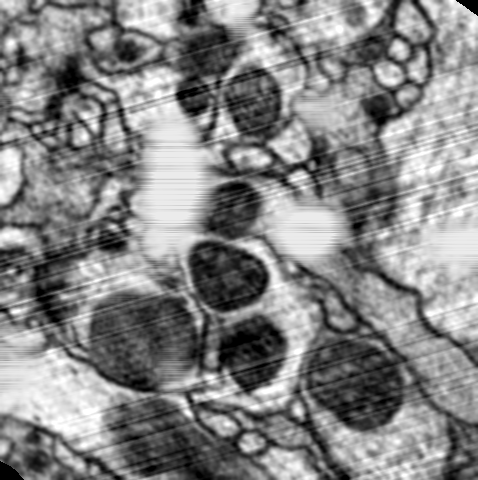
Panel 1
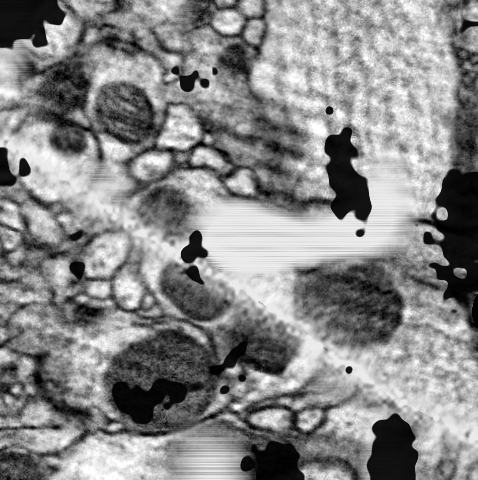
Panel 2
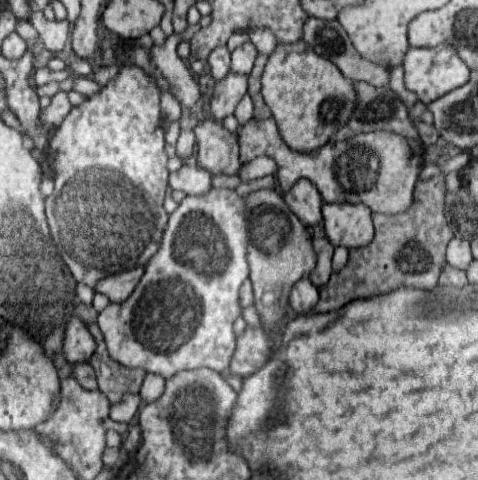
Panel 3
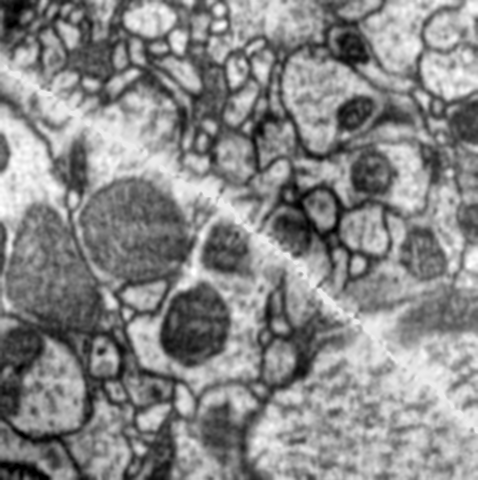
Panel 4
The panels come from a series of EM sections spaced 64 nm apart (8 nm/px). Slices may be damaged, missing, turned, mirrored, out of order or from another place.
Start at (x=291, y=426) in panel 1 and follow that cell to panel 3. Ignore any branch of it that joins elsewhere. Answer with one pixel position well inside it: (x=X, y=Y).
(x=115, y=380)

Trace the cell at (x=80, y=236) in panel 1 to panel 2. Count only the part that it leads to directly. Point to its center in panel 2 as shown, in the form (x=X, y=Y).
(x=59, y=269)

